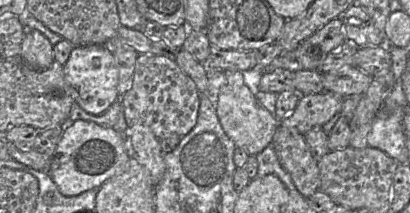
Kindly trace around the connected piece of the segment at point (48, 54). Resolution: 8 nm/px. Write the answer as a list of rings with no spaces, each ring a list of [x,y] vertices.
[[[27,30],[22,42],[20,57],[36,69],[49,68],[54,62],[54,45],[37,30]]]

